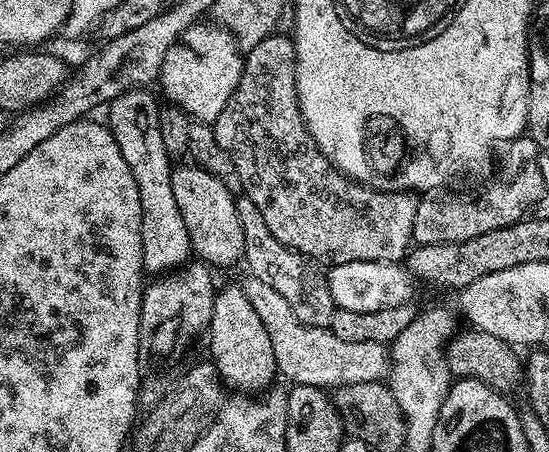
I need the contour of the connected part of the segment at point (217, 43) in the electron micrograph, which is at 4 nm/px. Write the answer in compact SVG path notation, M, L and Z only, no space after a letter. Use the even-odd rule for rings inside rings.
M198 23L187 27L187 31L183 31L183 35L171 47L171 51L163 55L159 86L161 85L162 91L165 92L164 100L168 104L178 105L193 121L212 123L215 119L219 119L219 111L227 107L227 99L231 99L235 87L239 87L245 59L243 51L237 45L236 37L231 36L227 29L222 29L216 23L205 24Z

